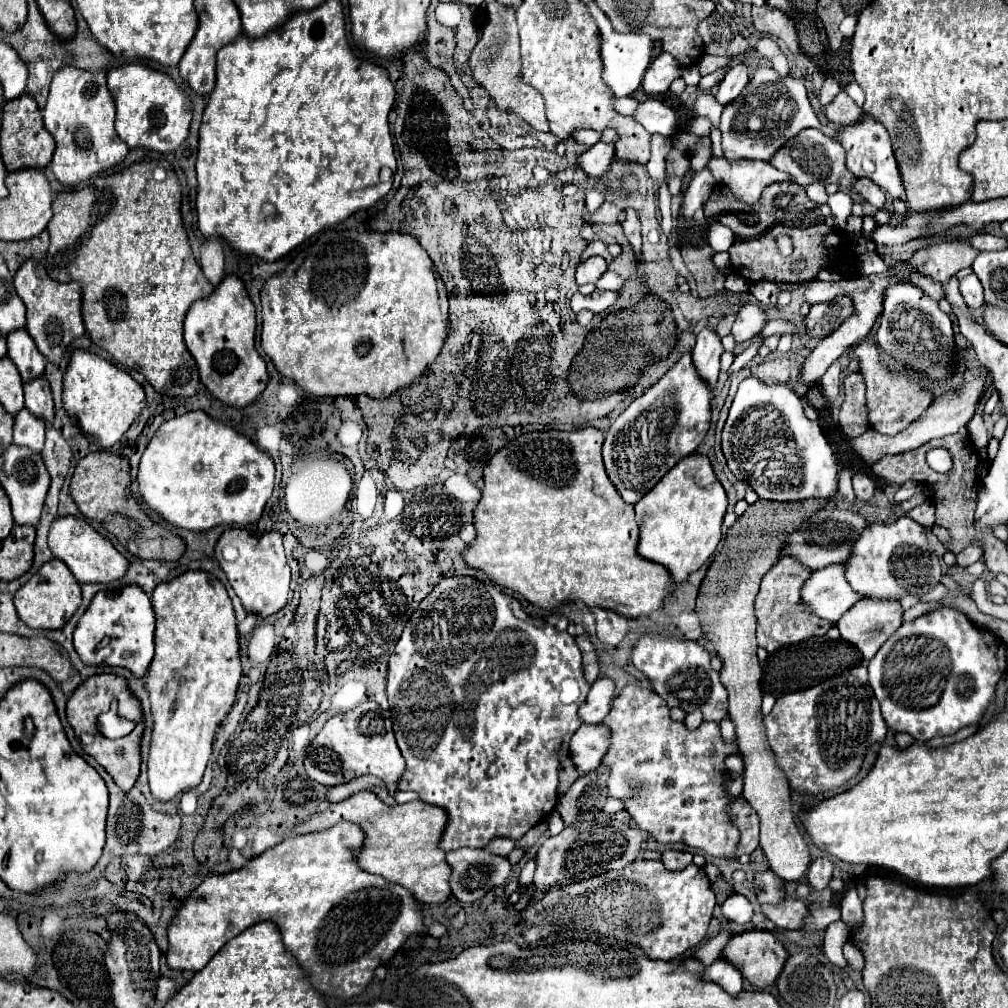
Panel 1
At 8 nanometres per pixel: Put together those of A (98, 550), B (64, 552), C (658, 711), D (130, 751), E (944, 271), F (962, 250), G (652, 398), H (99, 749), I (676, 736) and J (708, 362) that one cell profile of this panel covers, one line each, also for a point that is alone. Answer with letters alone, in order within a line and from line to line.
A B
C I
D H
E F
G
J

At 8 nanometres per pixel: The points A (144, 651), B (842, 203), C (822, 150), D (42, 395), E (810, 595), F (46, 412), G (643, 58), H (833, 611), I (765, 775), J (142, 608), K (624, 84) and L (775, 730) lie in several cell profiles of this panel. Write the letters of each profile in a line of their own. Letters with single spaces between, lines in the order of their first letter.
A J
B
C
D F
E H
G K
I
L

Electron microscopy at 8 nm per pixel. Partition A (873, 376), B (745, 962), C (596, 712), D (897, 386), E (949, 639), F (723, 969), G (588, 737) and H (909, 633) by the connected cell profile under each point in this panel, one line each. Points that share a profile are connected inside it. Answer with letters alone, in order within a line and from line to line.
A D
B
C
E H
F
G

